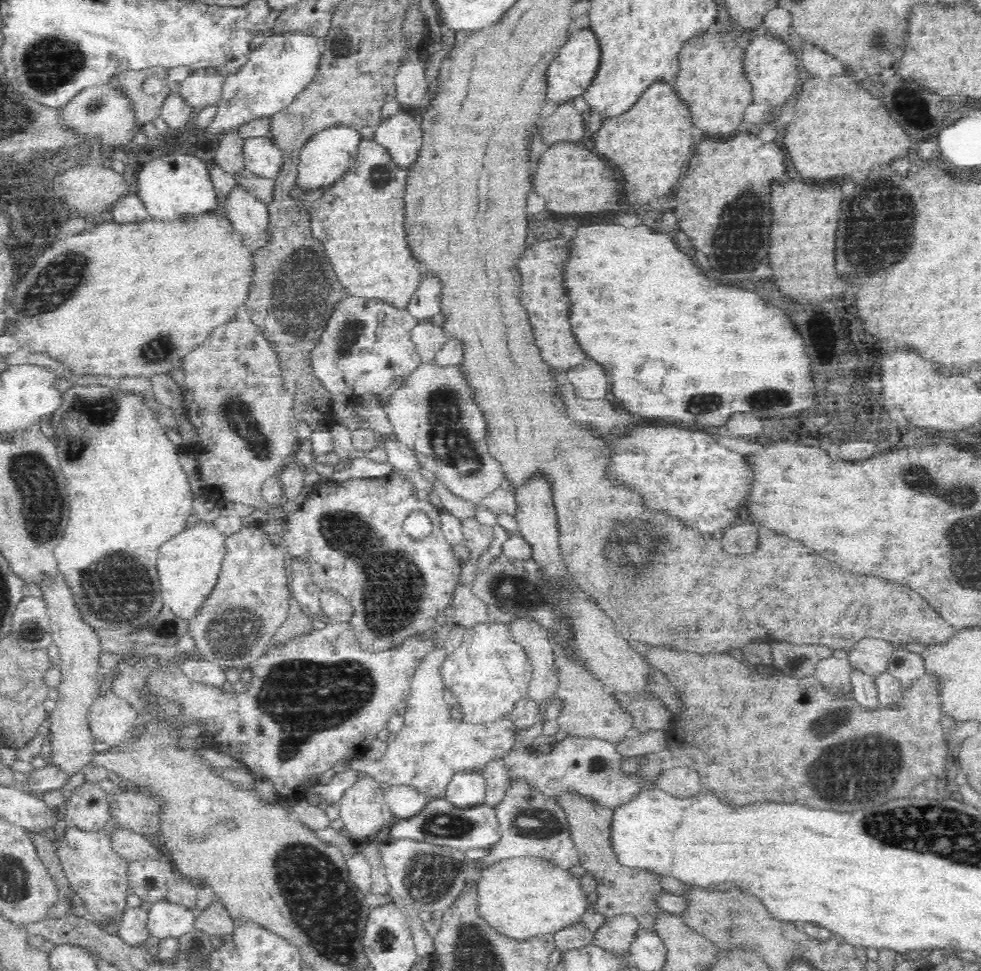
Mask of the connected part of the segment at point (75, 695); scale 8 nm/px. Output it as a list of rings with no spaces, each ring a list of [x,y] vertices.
[[[45,580],[44,588],[40,588],[43,594],[44,601],[48,602],[48,614],[51,620],[51,631],[53,634],[53,643],[59,648],[60,662],[61,662],[61,679],[57,684],[57,702],[55,708],[48,714],[50,721],[50,746],[52,749],[52,754],[50,754],[49,764],[59,768],[68,779],[78,772],[86,772],[87,769],[91,766],[94,756],[96,756],[96,750],[94,750],[94,744],[98,740],[94,737],[91,727],[91,715],[90,708],[92,704],[98,700],[100,696],[100,680],[101,675],[98,674],[98,668],[100,668],[100,654],[103,652],[100,647],[100,641],[98,635],[96,635],[93,630],[82,622],[78,620],[76,616],[76,608],[72,608],[72,596],[68,594],[68,590],[64,588],[64,581],[58,580],[50,581]]]

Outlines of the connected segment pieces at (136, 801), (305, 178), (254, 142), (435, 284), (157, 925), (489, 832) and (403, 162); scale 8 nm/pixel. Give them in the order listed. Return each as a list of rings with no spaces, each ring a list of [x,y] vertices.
[[[124,784],[111,795],[109,811],[113,824],[153,840],[162,849],[162,810],[166,801],[158,793],[148,793],[138,785]]]
[[[350,127],[327,128],[316,133],[302,147],[297,168],[295,186],[304,192],[312,190],[328,190],[356,162],[359,142],[362,136],[359,131]]]
[[[270,134],[245,138],[243,142],[245,168],[266,179],[276,179],[283,165],[283,151],[274,143]]]
[[[426,272],[413,292],[407,309],[419,321],[435,317],[441,311],[442,282],[436,274]]]
[[[164,900],[150,904],[146,929],[156,939],[180,938],[194,929],[196,911]]]
[[[431,798],[420,814],[408,819],[396,820],[390,826],[389,834],[396,838],[412,838],[466,852],[472,848],[491,849],[496,841],[500,840],[501,830],[495,809],[485,802],[474,808],[456,808],[444,798]]]
[[[399,110],[393,116],[381,119],[374,129],[373,140],[388,151],[394,164],[409,171],[418,160],[423,144],[419,118]]]

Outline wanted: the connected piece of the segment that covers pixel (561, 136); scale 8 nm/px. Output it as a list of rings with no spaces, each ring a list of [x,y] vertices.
[[[572,102],[558,105],[557,109],[544,119],[542,124],[543,141],[547,145],[553,145],[558,142],[585,144],[586,130],[584,130],[585,120],[582,113],[575,109]]]

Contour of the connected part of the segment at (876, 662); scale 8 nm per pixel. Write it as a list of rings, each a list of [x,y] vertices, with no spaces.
[[[876,637],[861,638],[850,650],[847,659],[856,667],[875,677],[887,670],[889,660],[898,645]]]

